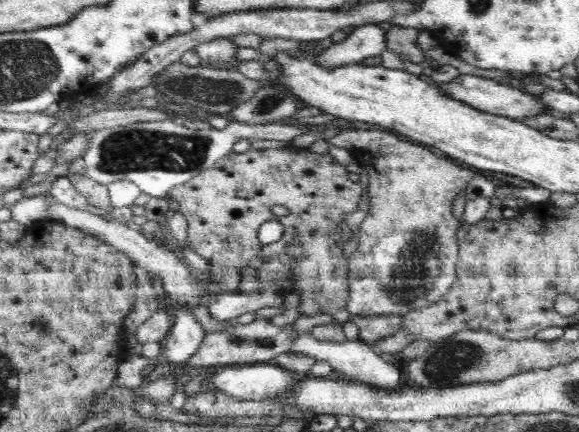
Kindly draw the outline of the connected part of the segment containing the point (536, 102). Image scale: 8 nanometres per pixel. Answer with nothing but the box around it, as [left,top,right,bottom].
[437,74,545,120]

